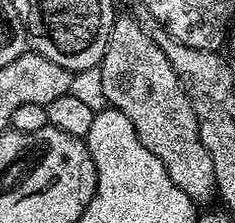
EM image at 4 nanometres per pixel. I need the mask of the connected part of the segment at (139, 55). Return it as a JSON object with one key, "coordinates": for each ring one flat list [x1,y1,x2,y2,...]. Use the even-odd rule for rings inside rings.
{"coordinates":[[118,16,114,20,109,43,98,70,101,73,103,93,105,93,108,106,131,119,143,147,147,147,147,151,151,151,151,155,155,155,155,159,159,159,159,163,167,167,167,175,171,175,171,183,175,183,175,187,179,187,179,191,183,191,183,195,187,195,187,199,191,199,194,205,212,206,217,197,215,167,211,163,211,155,207,147,203,147,198,119,171,63,153,43,146,28,129,17]]}

